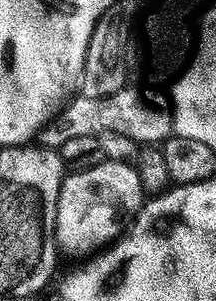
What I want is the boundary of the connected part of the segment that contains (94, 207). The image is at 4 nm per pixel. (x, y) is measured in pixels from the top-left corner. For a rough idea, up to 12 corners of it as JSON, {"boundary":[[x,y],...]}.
{"boundary":[[134,165],[68,173],[53,224],[67,254],[115,241],[145,201]]}

